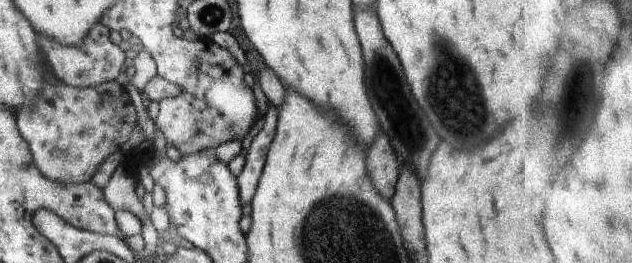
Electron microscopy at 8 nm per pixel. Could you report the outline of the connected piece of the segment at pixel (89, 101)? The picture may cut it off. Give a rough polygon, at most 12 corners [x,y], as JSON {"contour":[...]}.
{"contour":[[46,81],[16,125],[34,165],[90,182],[138,115],[117,82]]}

